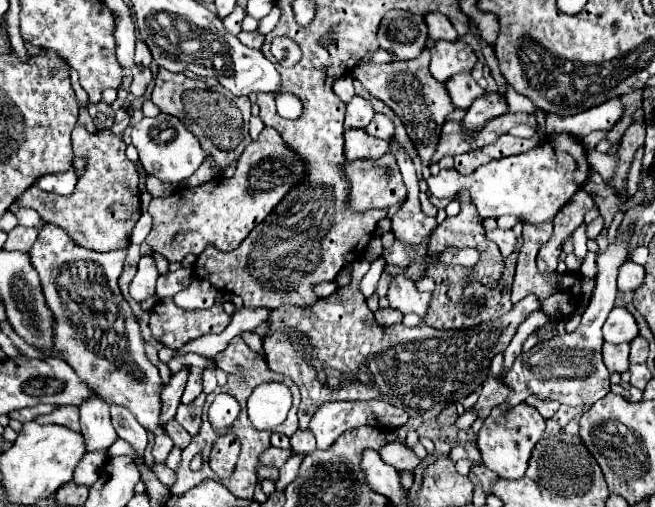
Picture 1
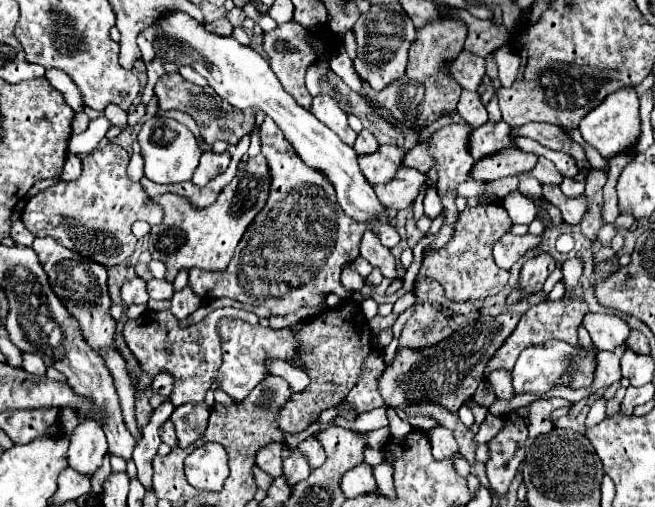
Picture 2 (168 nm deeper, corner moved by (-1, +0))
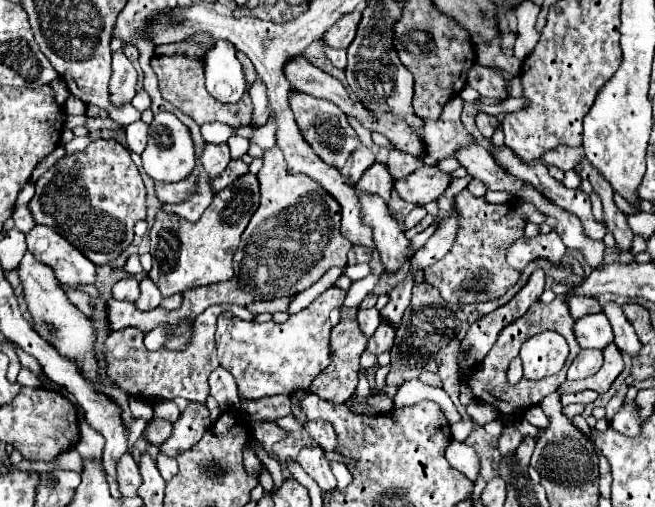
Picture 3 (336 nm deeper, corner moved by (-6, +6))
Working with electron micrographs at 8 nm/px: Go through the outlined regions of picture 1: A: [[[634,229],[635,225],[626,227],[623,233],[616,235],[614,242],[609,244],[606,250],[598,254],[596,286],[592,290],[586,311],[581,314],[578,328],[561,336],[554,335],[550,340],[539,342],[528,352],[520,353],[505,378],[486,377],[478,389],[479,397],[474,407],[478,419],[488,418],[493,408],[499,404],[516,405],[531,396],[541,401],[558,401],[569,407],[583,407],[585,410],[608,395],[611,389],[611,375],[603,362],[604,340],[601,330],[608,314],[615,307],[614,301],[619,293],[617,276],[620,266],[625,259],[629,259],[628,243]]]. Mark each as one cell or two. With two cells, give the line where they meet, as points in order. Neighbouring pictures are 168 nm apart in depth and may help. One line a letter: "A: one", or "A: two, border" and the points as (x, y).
A: one

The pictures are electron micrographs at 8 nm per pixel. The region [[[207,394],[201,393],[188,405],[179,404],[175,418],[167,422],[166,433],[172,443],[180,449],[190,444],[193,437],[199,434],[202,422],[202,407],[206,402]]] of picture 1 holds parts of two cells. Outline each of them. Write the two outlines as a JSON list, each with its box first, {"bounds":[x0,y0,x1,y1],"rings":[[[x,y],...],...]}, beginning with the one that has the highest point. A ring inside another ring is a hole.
[{"bounds":[173,393,207,437],"rings":[[[201,393],[188,405],[179,404],[175,418],[173,418],[190,436],[196,437],[199,434],[202,422],[202,407],[206,402],[207,394]]]},{"bounds":[165,419,193,449],"rings":[[[174,419],[167,422],[165,431],[168,433],[168,436],[170,436],[172,443],[180,449],[184,449],[184,447],[190,444],[193,438],[193,436],[190,436],[190,434],[188,434],[188,432],[186,432],[186,430],[184,430]]]}]

